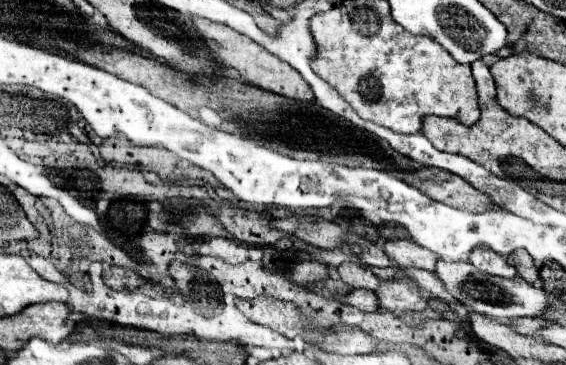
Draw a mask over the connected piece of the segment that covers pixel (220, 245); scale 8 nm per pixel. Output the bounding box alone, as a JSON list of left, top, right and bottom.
[198,237,248,263]

